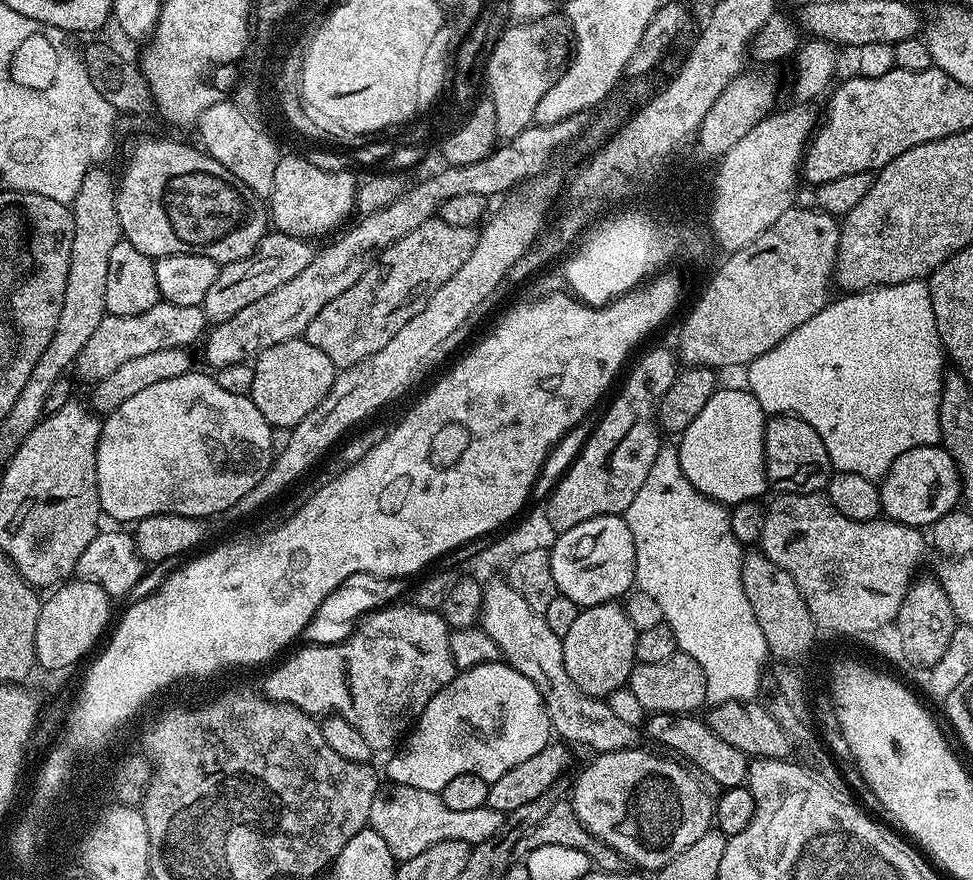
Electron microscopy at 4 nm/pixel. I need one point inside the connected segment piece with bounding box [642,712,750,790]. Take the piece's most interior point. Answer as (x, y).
(692, 739)

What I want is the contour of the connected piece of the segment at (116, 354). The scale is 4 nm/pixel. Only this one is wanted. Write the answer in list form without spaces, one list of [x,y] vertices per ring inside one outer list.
[[[161,302],[150,306],[150,310],[142,314],[105,314],[102,322],[98,322],[98,327],[94,329],[94,335],[87,340],[86,346],[82,346],[74,365],[74,372],[84,380],[95,382],[106,378],[106,374],[114,374],[118,366],[131,362],[134,358],[151,354],[154,350],[188,348],[196,339],[199,341],[205,332],[206,321],[201,306],[174,306]]]

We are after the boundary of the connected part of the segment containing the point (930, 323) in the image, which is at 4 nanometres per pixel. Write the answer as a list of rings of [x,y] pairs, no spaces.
[[[907,280],[901,284],[868,288],[865,292],[844,294],[841,297],[841,300],[833,299],[822,310],[818,310],[814,318],[802,322],[802,326],[798,326],[798,330],[782,338],[782,342],[778,342],[774,350],[750,361],[746,366],[746,372],[748,372],[746,387],[754,394],[758,406],[762,406],[765,414],[772,416],[791,414],[802,418],[802,422],[810,422],[810,426],[818,430],[818,438],[822,438],[822,446],[826,446],[826,454],[836,472],[849,472],[867,480],[879,481],[888,473],[892,460],[898,458],[898,454],[906,454],[906,450],[914,450],[918,446],[941,443],[938,414],[940,413],[942,382],[946,371],[944,347],[938,334],[938,322],[934,322],[934,306],[930,302],[930,290],[924,280]]]

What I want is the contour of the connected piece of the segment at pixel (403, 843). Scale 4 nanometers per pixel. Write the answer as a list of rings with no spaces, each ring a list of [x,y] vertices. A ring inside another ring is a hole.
[[[401,784],[391,790],[393,792],[385,800],[378,798],[372,803],[368,823],[375,832],[382,834],[386,846],[390,846],[390,854],[398,862],[422,854],[422,850],[434,846],[434,842],[457,840],[470,845],[481,844],[504,824],[505,813],[487,806],[478,810],[450,810],[437,793]]]

